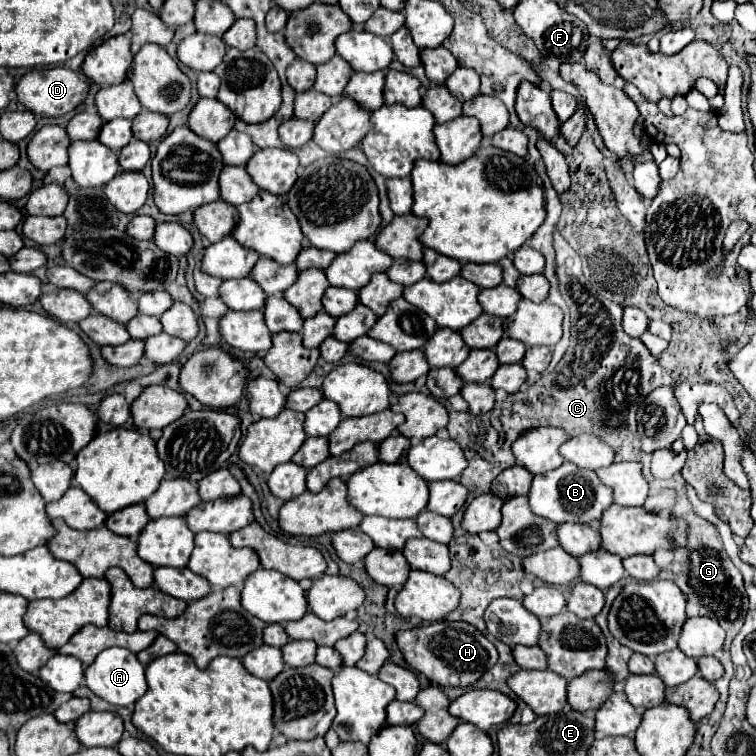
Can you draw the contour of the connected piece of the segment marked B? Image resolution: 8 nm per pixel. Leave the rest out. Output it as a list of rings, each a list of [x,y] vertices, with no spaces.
[[[567,462],[549,474],[539,474],[533,478],[529,504],[533,514],[547,518],[555,524],[593,524],[599,522],[603,512],[613,504],[613,490],[609,490],[609,486],[605,486],[593,470],[583,470],[577,464]]]

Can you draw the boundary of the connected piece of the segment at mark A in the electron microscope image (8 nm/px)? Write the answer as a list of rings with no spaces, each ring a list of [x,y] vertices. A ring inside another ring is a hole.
[[[107,648],[95,658],[91,666],[85,668],[87,686],[105,702],[115,706],[131,706],[147,692],[145,666],[137,660],[137,656],[127,648]]]

